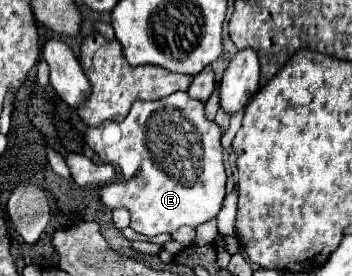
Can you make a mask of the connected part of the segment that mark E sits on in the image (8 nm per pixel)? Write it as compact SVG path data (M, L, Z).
M176 91L160 101L136 101L122 123L108 121L100 127L88 127L86 131L86 143L104 163L114 165L118 173L114 183L100 189L102 203L110 209L128 209L132 213L130 227L136 233L148 236L171 233L183 225L197 227L218 215L226 195L226 171L220 139L220 125L206 119L206 103L192 99L184 91Z

